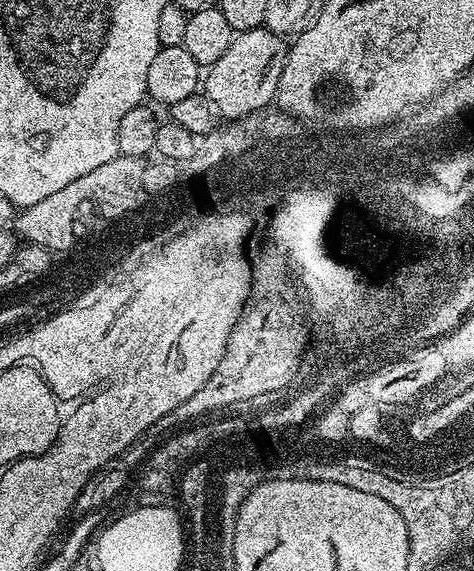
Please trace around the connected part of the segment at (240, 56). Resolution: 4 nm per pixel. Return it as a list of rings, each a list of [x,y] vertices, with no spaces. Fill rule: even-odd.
[[[265,26],[237,33],[232,46],[224,50],[224,55],[218,61],[209,65],[207,72],[210,73],[204,76],[204,95],[213,104],[215,113],[223,121],[231,122],[265,109],[278,95],[278,83],[286,65],[287,51],[287,41],[268,31]]]

